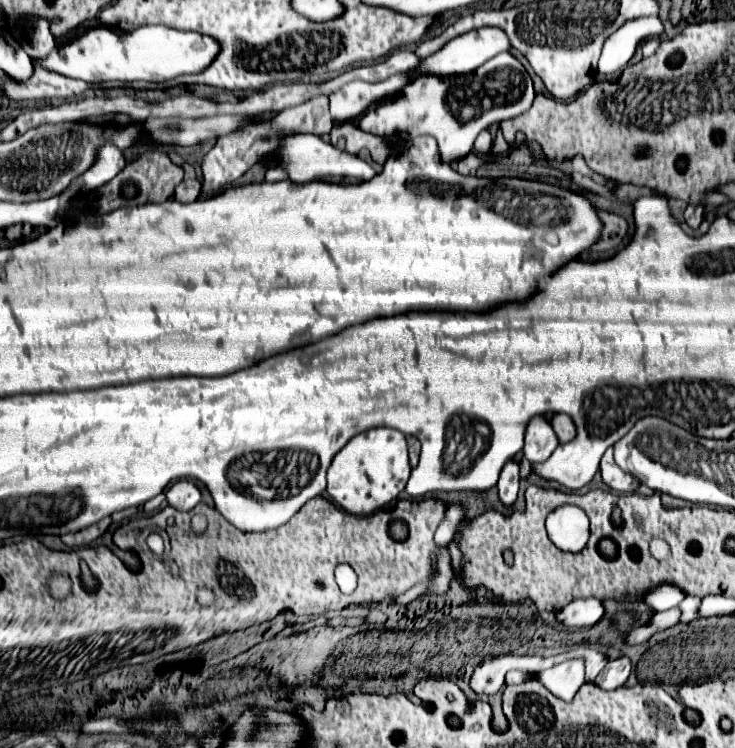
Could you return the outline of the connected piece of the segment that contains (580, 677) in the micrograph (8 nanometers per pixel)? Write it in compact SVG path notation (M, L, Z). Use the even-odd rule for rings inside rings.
M570 660L558 666L552 666L548 670L542 670L536 674L536 680L548 688L556 698L562 698L570 702L578 688L586 682L584 680L584 662L582 660Z

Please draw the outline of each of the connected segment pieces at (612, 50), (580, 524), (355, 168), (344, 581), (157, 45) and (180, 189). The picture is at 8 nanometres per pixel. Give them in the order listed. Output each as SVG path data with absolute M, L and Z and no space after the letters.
M648 16L648 18L638 18L632 22L626 22L620 30L616 30L606 42L604 50L598 62L598 74L602 80L616 80L610 74L618 74L626 68L628 60L634 56L636 46L640 40L648 36L660 36L664 32L664 26L658 16Z
M564 504L548 514L546 530L554 546L558 546L562 552L578 554L586 548L590 536L590 522L582 508L574 504Z
M294 134L292 138L286 138L280 144L280 168L284 168L290 176L290 180L294 182L308 182L308 180L316 180L316 178L326 178L326 176L338 176L344 174L348 178L358 178L360 182L368 182L376 176L376 170L364 162L358 160L358 156L348 154L348 152L336 152L332 144L324 142L320 136L312 136L312 134Z
M339 564L336 567L336 584L344 594L351 594L357 586L357 575L347 564Z
M98 24L96 28L88 30L80 38L76 38L68 44L56 46L48 56L32 60L32 66L34 68L40 66L48 72L56 72L56 74L84 80L84 82L104 82L102 78L150 78L150 82L166 82L166 80L172 80L182 74L198 74L198 72L206 70L216 60L220 48L222 48L220 42L212 36L206 36L200 32L182 32L182 30L174 30L174 28L160 26L160 24L158 26L140 26L134 32L118 32L106 24Z
M182 180L174 192L174 198L178 202L192 202L198 196L200 196L200 182L198 180Z

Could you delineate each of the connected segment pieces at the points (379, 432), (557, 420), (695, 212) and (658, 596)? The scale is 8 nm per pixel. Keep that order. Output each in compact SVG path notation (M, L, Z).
M370 428L356 434L332 460L328 468L326 492L350 514L372 514L392 502L410 476L408 448L402 432L394 428Z
M556 414L552 418L552 428L558 434L558 440L562 444L570 442L576 436L576 426L574 426L574 422L572 422L572 418L568 414Z
M688 206L684 216L686 216L686 224L690 228L698 228L704 220L704 206Z
M664 582L664 584L648 588L642 596L642 602L656 612L664 612L670 608L676 608L684 598L686 598L684 590L680 590L676 584Z

